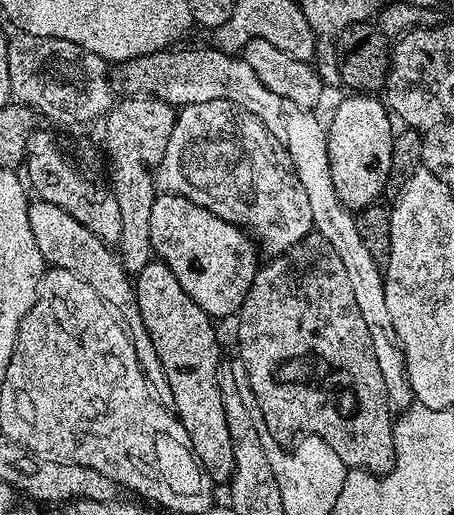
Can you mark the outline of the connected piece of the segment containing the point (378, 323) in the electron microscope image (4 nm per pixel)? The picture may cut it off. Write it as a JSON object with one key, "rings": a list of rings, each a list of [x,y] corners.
{"rings":[[[214,47],[175,52],[150,53],[132,61],[122,62],[116,68],[119,70],[116,73],[114,70],[113,73],[118,88],[127,95],[160,97],[176,107],[209,103],[209,99],[229,99],[237,103],[237,107],[253,111],[253,115],[257,115],[257,119],[265,123],[265,127],[287,152],[287,160],[290,161],[297,179],[301,179],[305,195],[309,195],[309,211],[313,211],[314,232],[325,238],[333,247],[333,251],[337,251],[337,255],[341,255],[341,263],[344,264],[345,272],[349,274],[349,283],[353,286],[353,297],[357,299],[357,307],[361,310],[361,319],[365,319],[369,339],[373,339],[373,355],[377,355],[377,367],[381,370],[381,379],[385,379],[388,403],[395,411],[410,409],[415,396],[409,383],[403,348],[397,339],[389,307],[385,307],[385,273],[380,262],[375,261],[373,255],[369,255],[369,247],[365,247],[361,231],[357,231],[356,214],[343,205],[333,187],[324,122],[319,122],[312,110],[297,107],[297,103],[292,103],[290,99],[281,99],[281,95],[269,91],[269,87],[265,87],[265,83],[257,79],[257,71],[253,71],[253,67],[249,67],[249,63],[243,60],[242,56],[223,53]]]}

